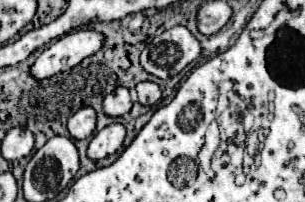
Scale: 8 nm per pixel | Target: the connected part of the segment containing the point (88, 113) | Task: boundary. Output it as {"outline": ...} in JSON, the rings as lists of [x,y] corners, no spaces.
{"outline":[[[83,107],[79,109],[67,123],[67,129],[69,129],[69,135],[77,141],[83,141],[83,139],[89,139],[95,131],[95,111],[91,107]]]}

